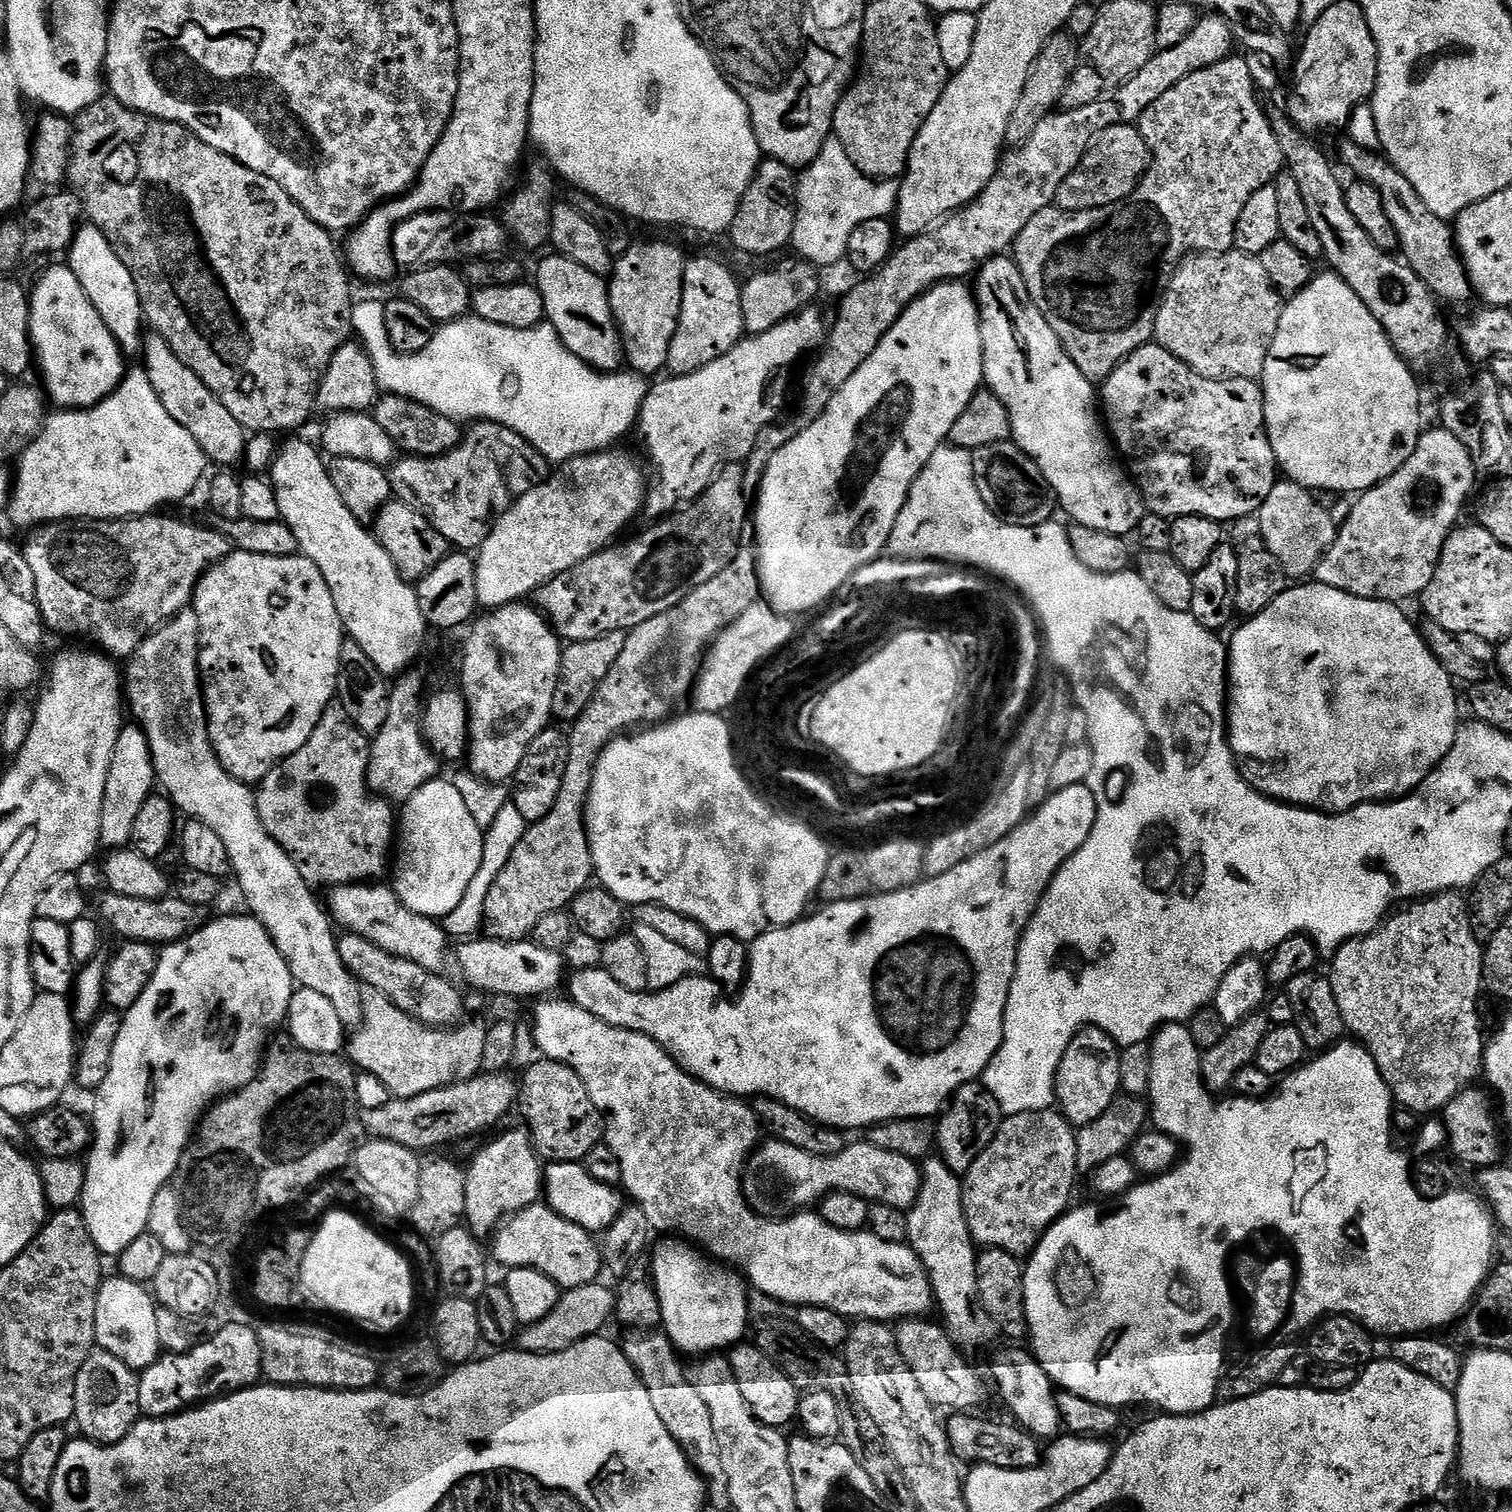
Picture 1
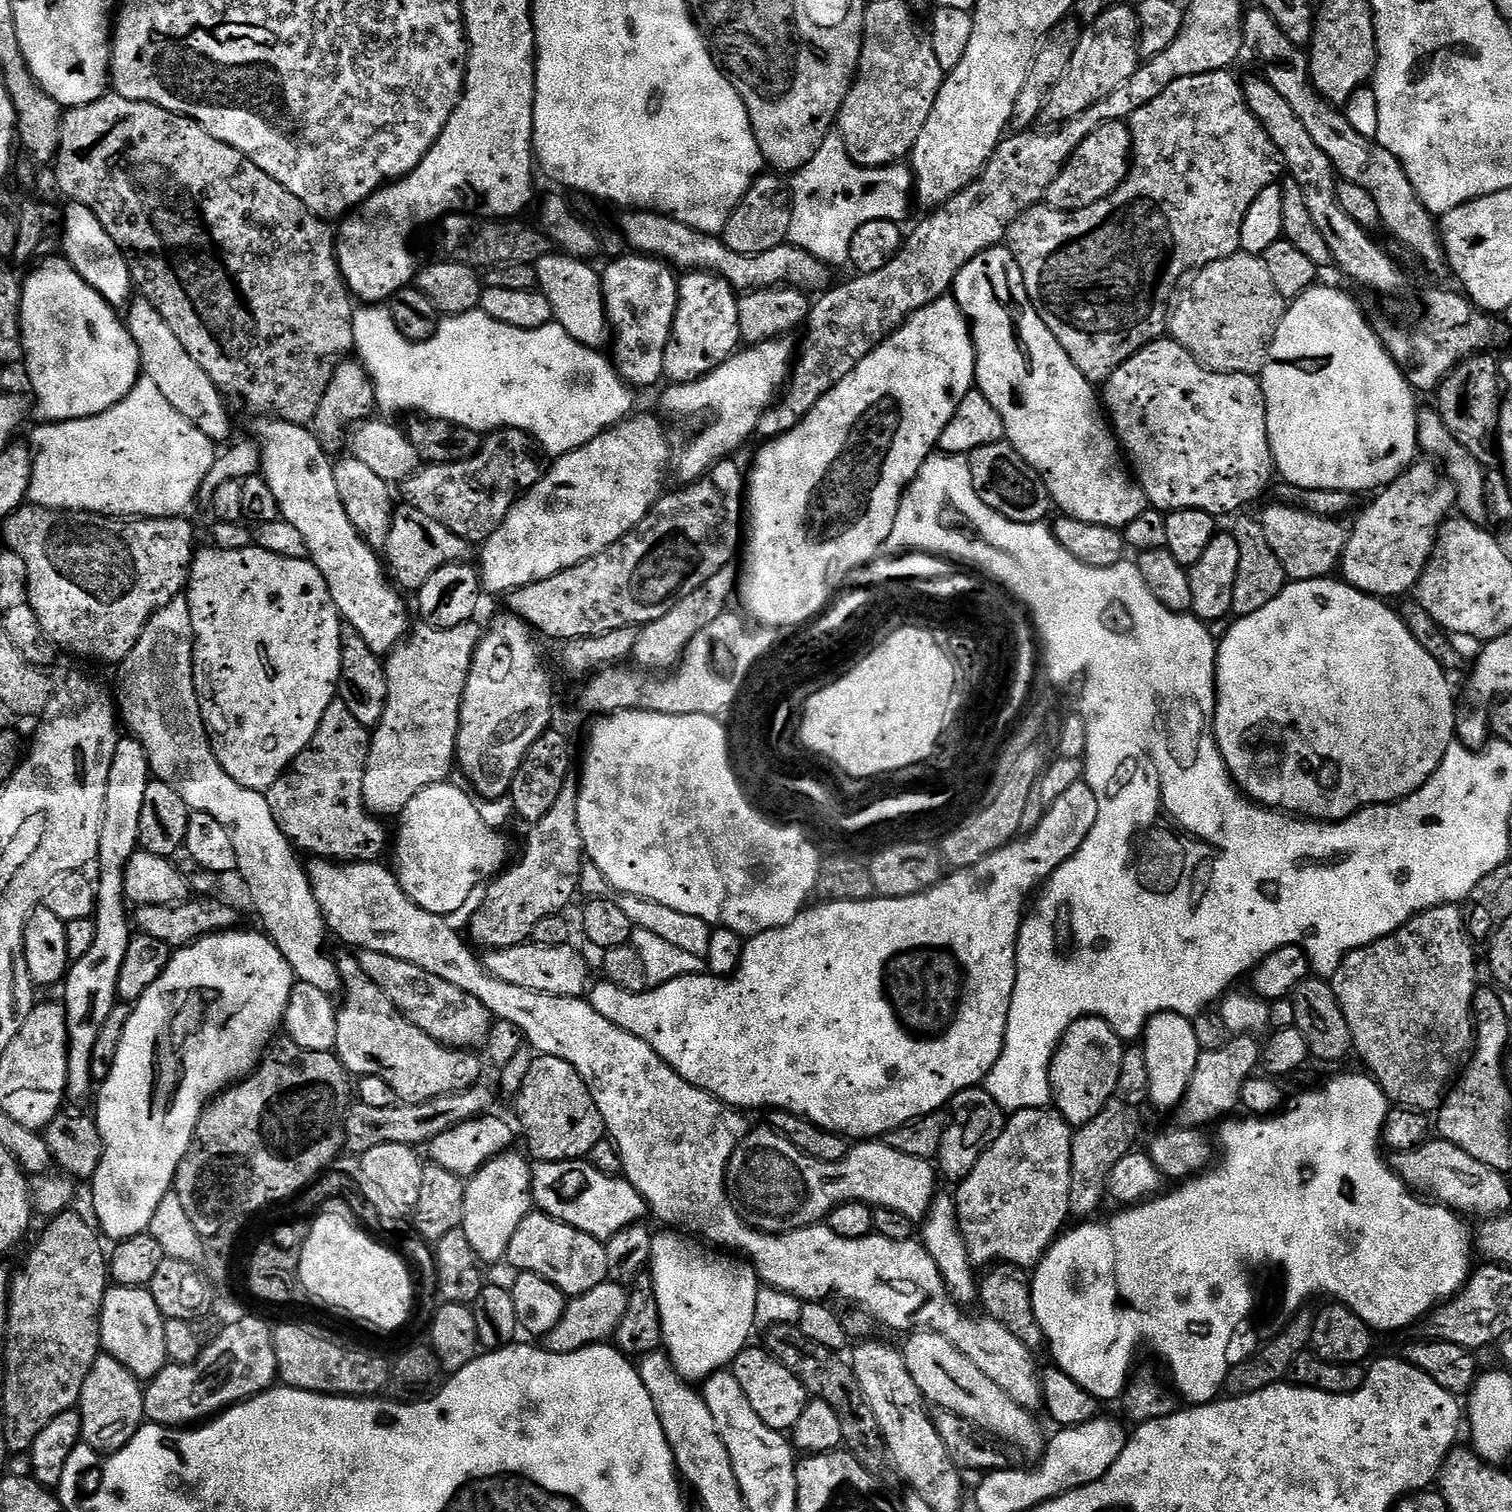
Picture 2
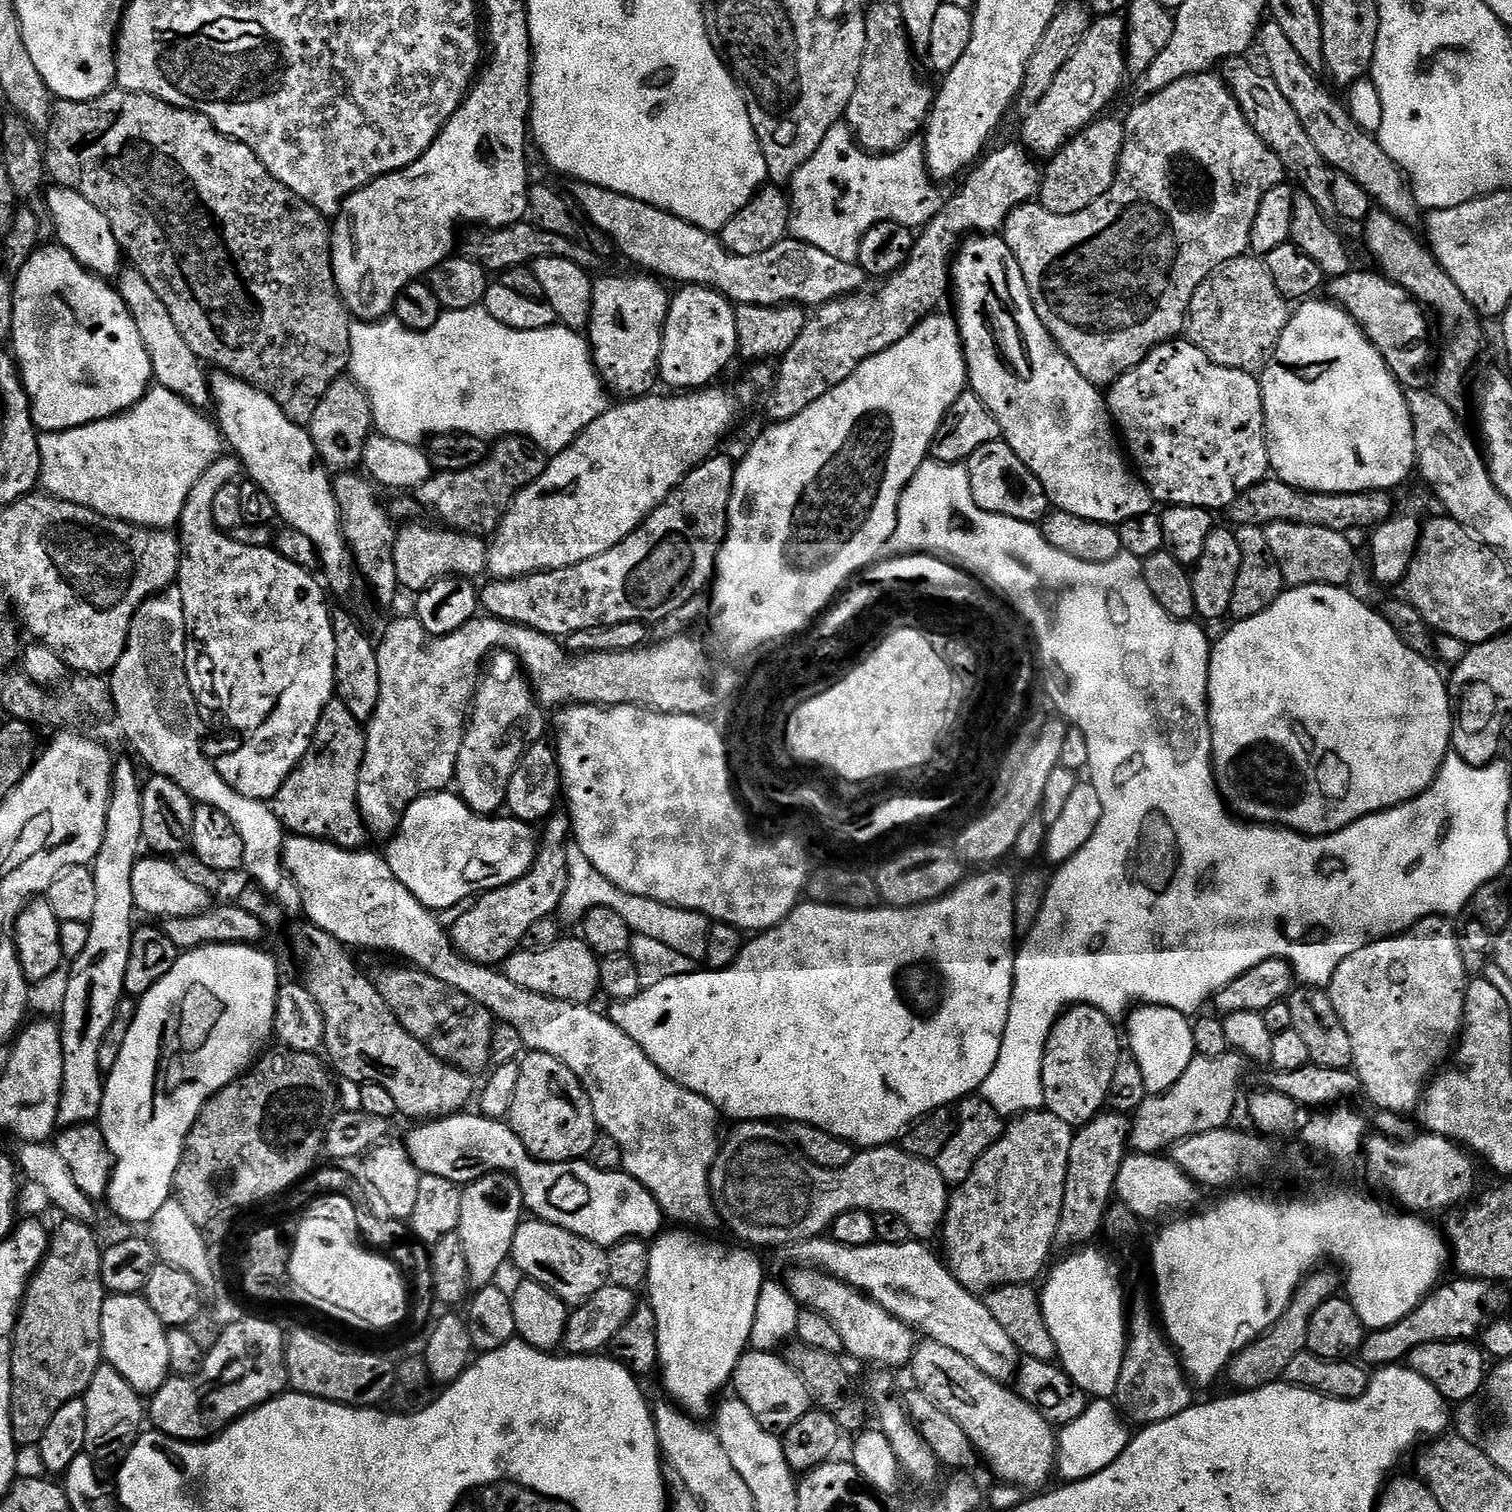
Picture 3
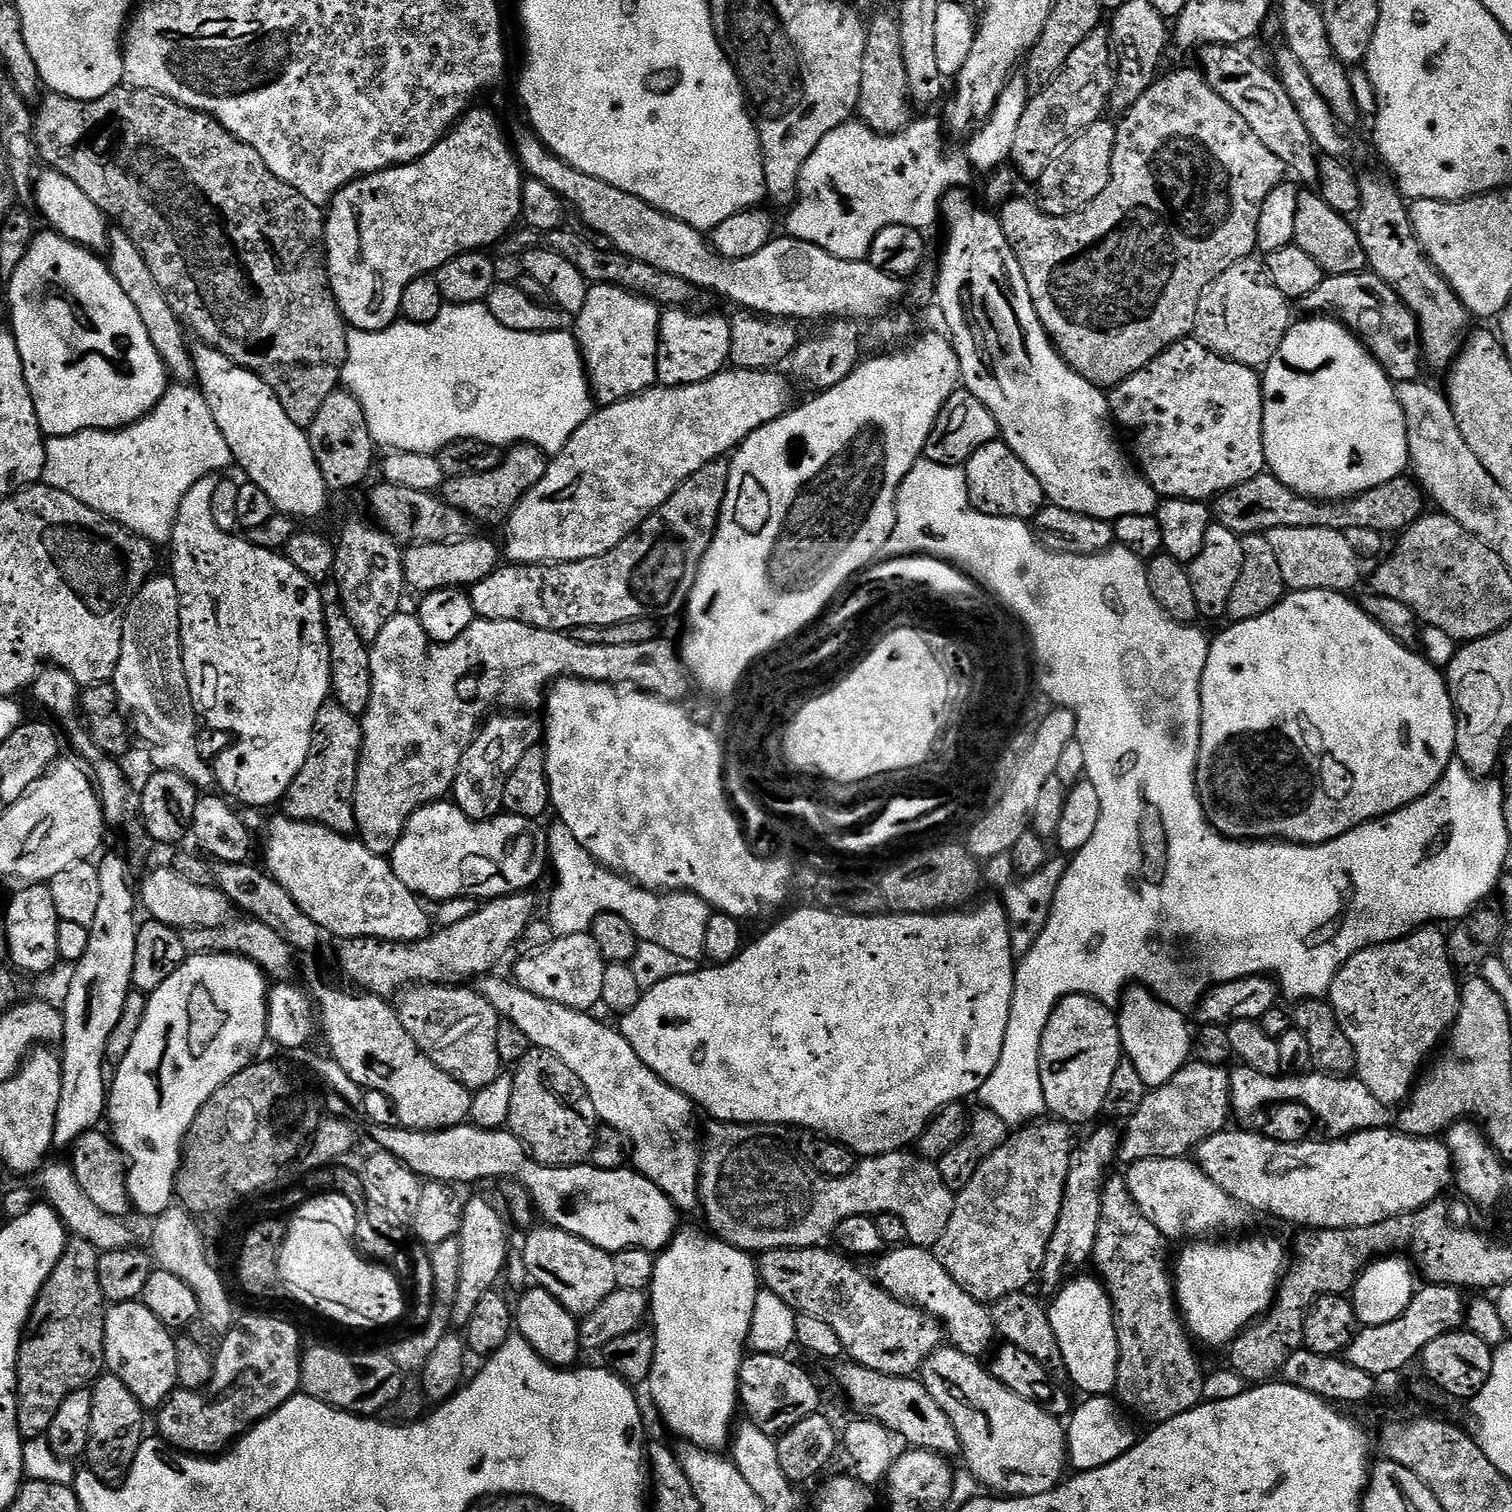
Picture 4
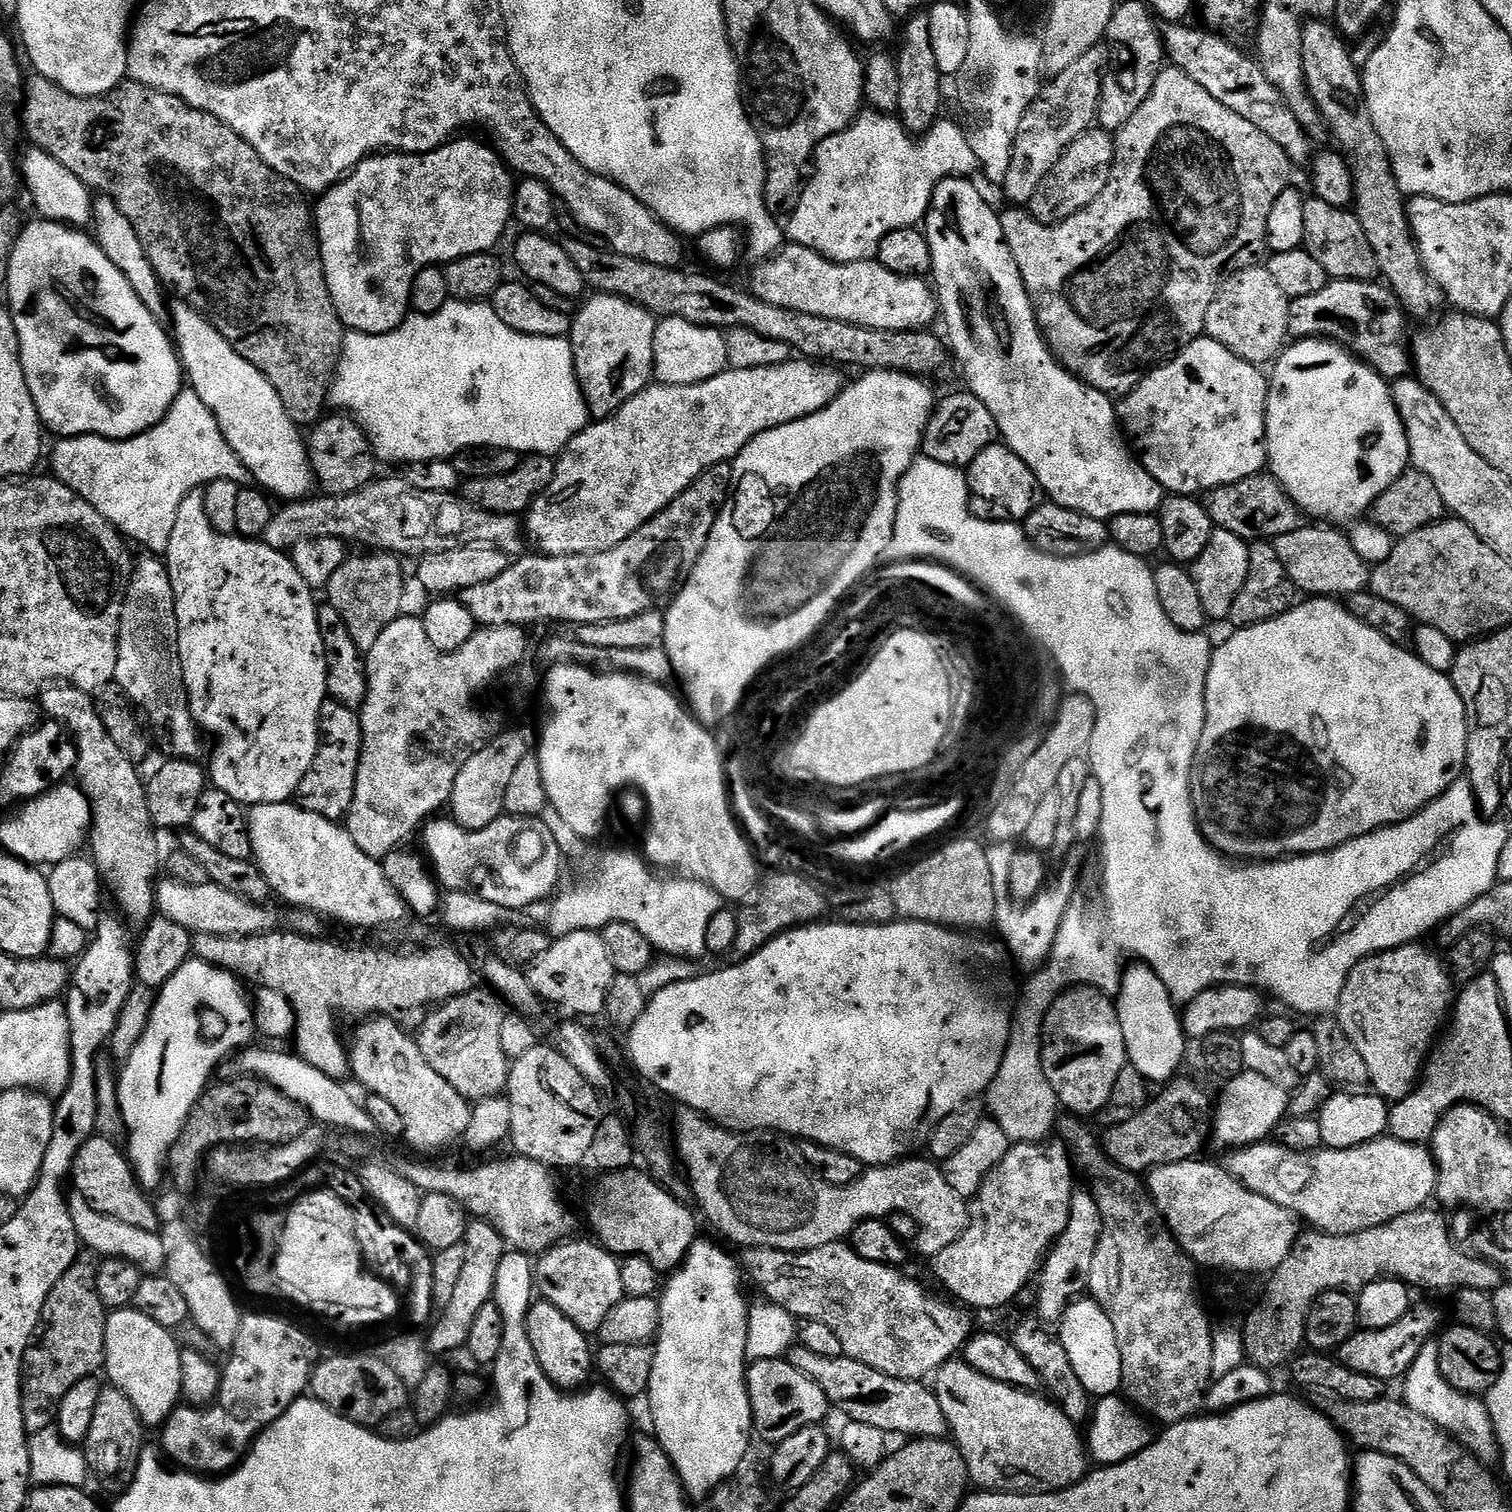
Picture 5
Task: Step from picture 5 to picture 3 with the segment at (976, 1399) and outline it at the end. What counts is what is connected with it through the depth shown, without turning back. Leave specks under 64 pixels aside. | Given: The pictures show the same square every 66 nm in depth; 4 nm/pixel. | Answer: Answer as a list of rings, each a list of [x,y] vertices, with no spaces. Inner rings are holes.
[[[924,1343],[917,1347],[910,1365],[910,1371],[916,1375],[915,1387],[942,1406],[942,1410],[966,1430],[983,1463],[985,1460],[989,1470],[1000,1479],[997,1481],[1021,1490],[1043,1489],[1047,1485],[1044,1483],[1056,1472],[1057,1429],[1048,1423],[1040,1409],[1026,1403],[1019,1391],[982,1374],[978,1366],[966,1362],[966,1358],[950,1350],[950,1346]]]

